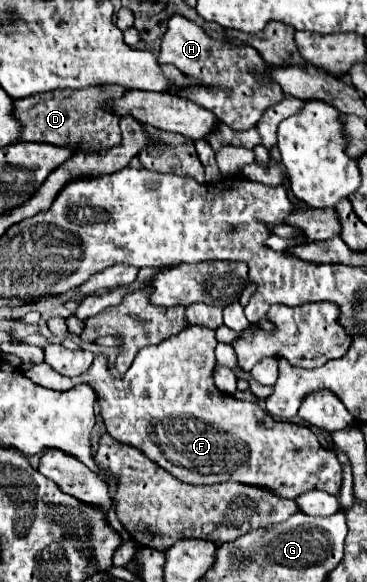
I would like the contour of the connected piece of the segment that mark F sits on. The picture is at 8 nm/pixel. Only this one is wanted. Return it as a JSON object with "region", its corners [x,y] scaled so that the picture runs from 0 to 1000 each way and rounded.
{"region":[[[518,560],[425,595],[398,595],[371,608],[365,625],[332,646],[313,649],[300,643],[300,625],[289,612],[262,612],[251,629],[202,649],[163,646],[123,620],[106,625],[65,625],[60,639],[98,660],[142,670],[191,670],[207,660],[245,660],[267,677],[278,698],[278,718],[289,725],[294,746],[327,763],[376,770],[392,784],[425,794],[436,804],[480,818],[480,825],[507,832],[594,832],[594,828],[659,828],[681,835],[708,835],[736,842],[763,856],[807,856],[839,842],[877,842],[916,849],[932,832],[932,804],[910,777],[877,770],[834,732],[757,725],[708,694],[659,691],[621,677],[605,677],[578,656],[578,636],[589,629],[583,567],[556,560]]]}

